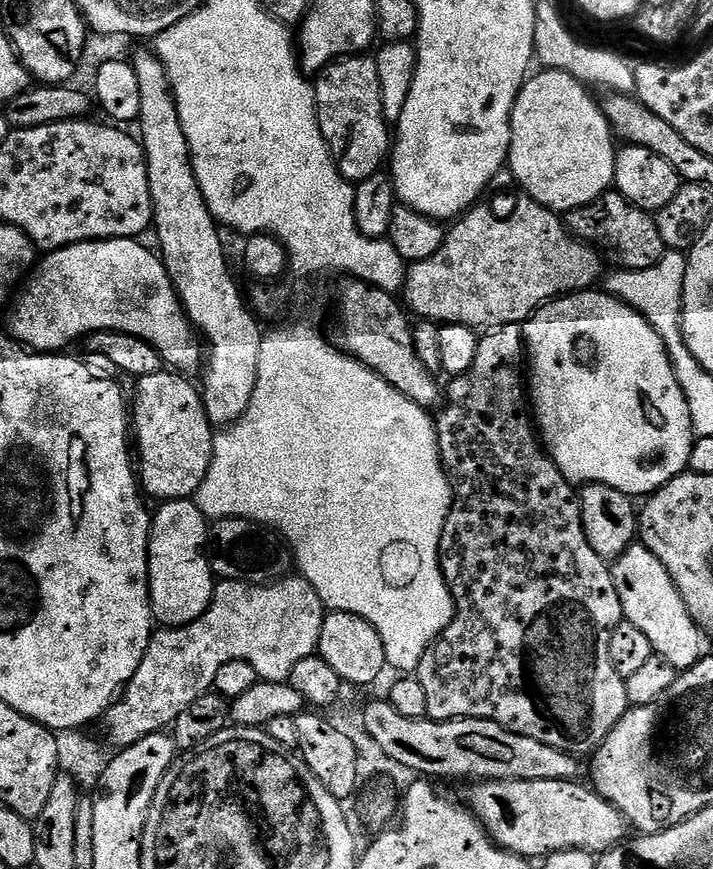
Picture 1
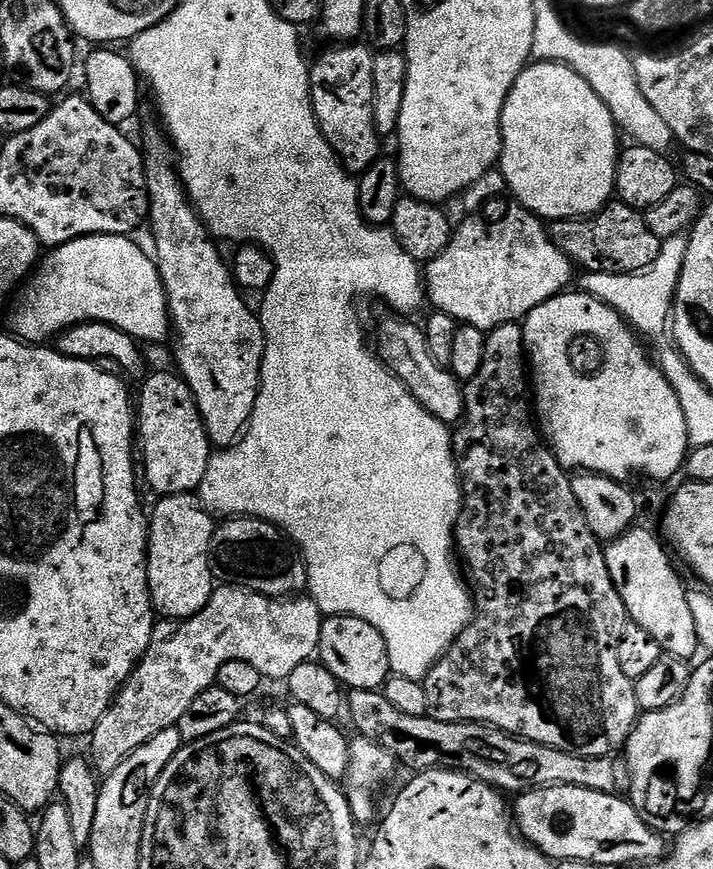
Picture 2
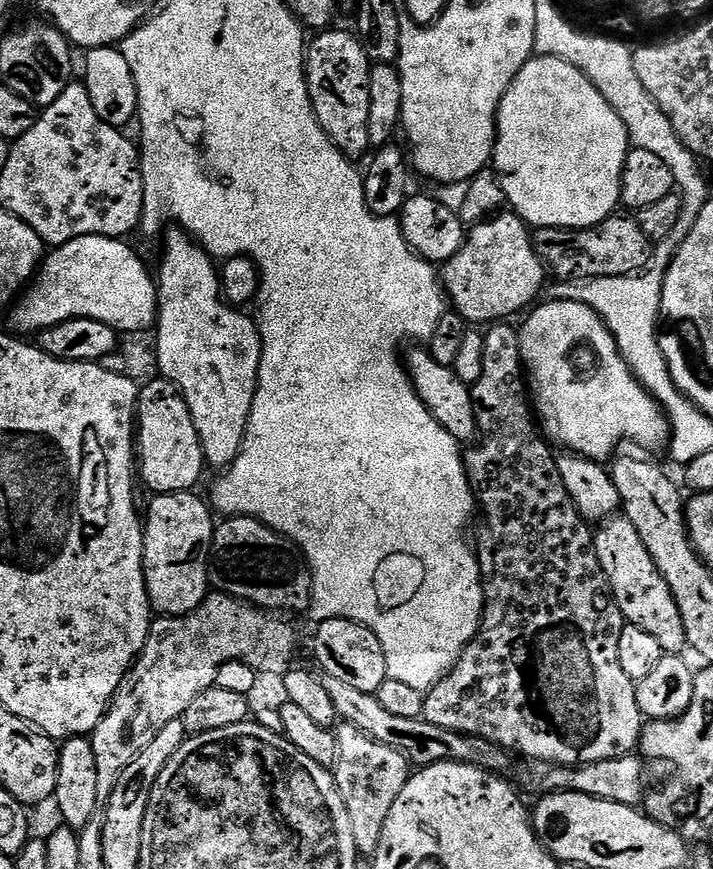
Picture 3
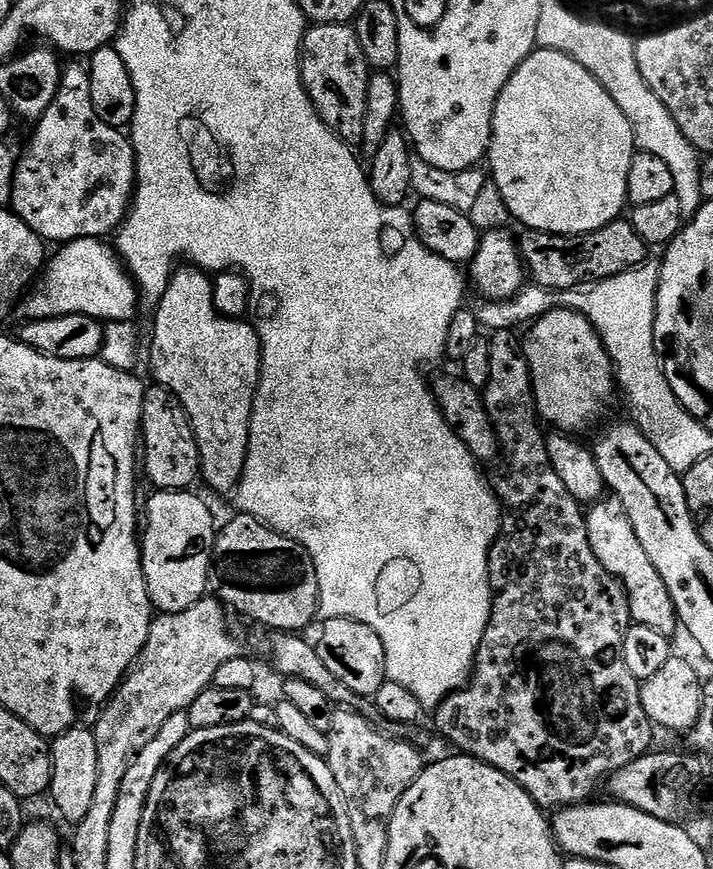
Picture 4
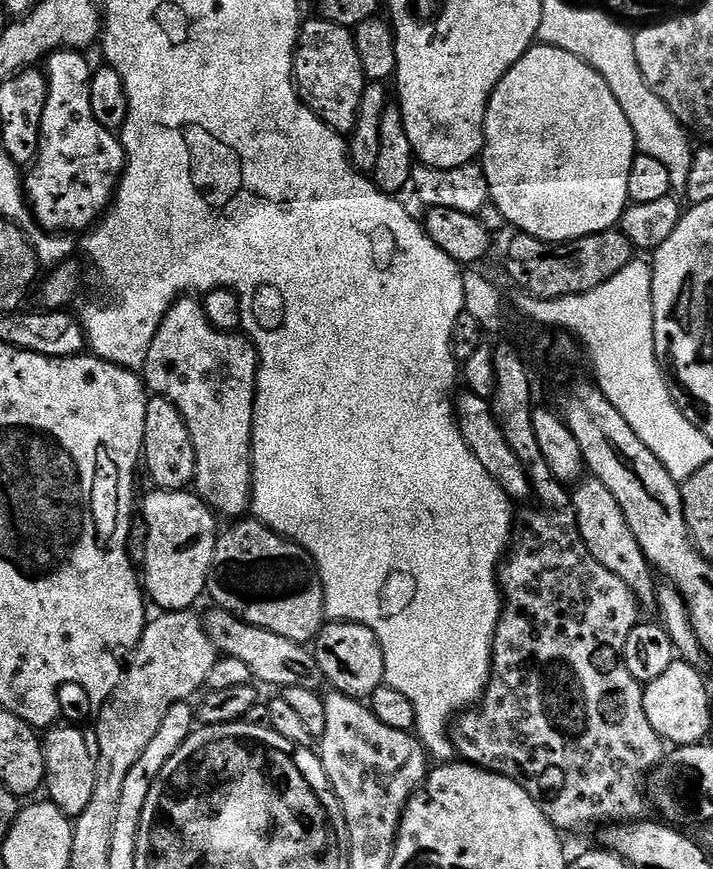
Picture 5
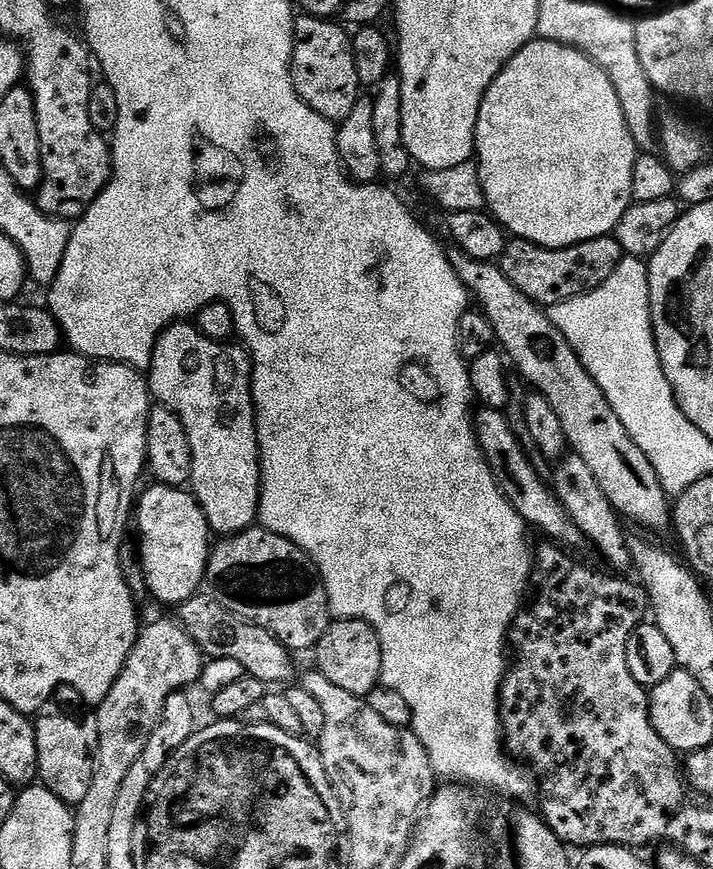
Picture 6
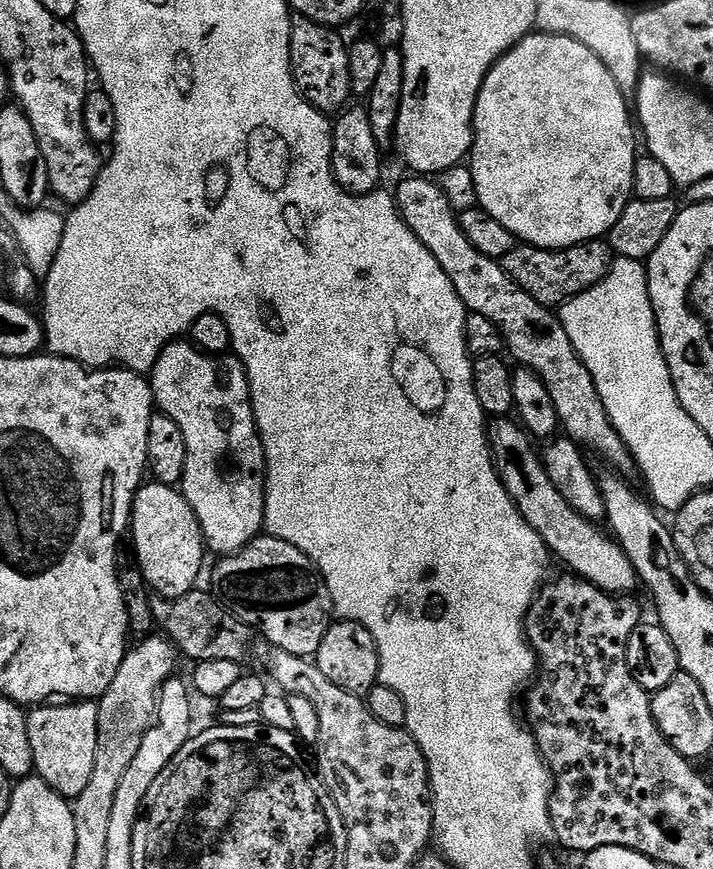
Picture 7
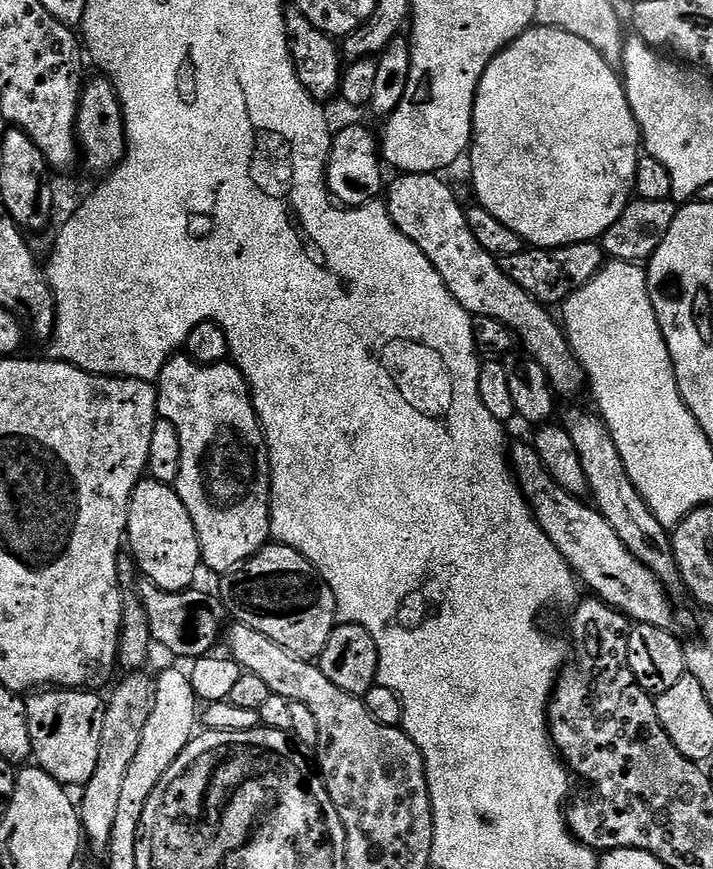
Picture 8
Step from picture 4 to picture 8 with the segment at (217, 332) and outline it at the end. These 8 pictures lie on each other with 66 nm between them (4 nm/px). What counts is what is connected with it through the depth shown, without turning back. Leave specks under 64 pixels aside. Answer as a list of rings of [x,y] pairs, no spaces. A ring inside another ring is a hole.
[[[177,354],[166,362],[154,387],[159,419],[174,422],[174,430],[178,430],[178,439],[182,441],[182,466],[174,487],[178,498],[182,498],[182,506],[186,506],[190,514],[190,522],[194,522],[203,567],[217,574],[230,572],[269,543],[272,535],[272,471],[268,444],[252,405],[248,383],[231,362],[199,364],[187,354]]]

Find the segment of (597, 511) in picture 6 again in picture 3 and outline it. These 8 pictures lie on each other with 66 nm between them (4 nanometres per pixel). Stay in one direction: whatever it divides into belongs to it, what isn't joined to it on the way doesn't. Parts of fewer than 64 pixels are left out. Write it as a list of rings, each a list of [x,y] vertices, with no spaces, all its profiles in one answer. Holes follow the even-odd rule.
[[[626,518],[603,521],[595,529],[594,547],[604,577],[612,587],[612,595],[625,621],[638,626],[638,630],[646,630],[646,634],[651,634],[665,654],[683,653],[688,639],[686,626],[682,626],[678,602],[674,602],[674,594],[666,578],[662,578],[658,566],[654,566],[654,558],[650,558],[650,550],[646,550],[638,530],[634,530],[634,522]]]

